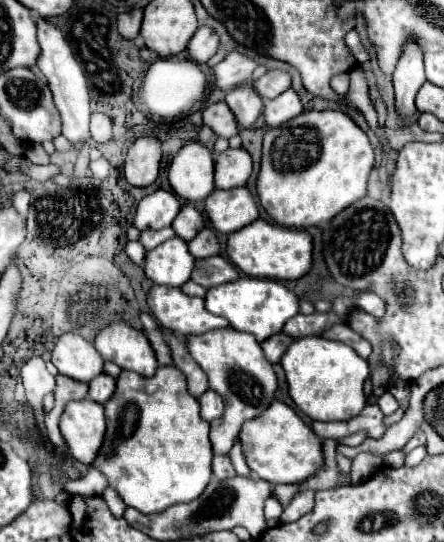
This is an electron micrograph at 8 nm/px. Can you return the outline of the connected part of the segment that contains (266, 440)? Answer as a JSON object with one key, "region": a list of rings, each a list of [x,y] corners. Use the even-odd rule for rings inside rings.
{"region":[[[271,402],[271,406],[261,412],[261,416],[251,418],[241,428],[241,444],[243,456],[251,472],[255,472],[261,480],[271,484],[295,484],[313,476],[323,466],[321,438],[305,424],[293,408],[283,402]]]}

